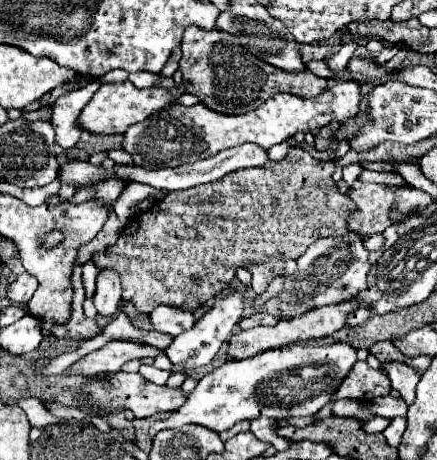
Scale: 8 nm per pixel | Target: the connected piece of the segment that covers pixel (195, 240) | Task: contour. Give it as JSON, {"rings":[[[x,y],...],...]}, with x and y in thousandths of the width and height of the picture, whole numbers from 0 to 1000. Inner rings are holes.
{"rings":[[[881,307],[835,333],[799,328],[771,350],[725,354],[703,324],[680,315],[680,328],[666,328],[643,350],[616,350],[584,367],[542,367],[510,389],[437,407],[428,415],[387,415],[341,459],[304,472],[268,528],[217,550],[213,567],[227,585],[249,580],[277,593],[281,654],[304,654],[323,680],[346,680],[355,663],[368,659],[442,676],[478,646],[501,641],[538,602],[538,585],[561,572],[602,572],[620,554],[684,563],[725,515],[794,511],[799,498],[789,476],[808,441],[794,424],[785,428],[785,420],[771,415],[767,393],[757,389],[762,372],[822,350],[895,350],[899,324],[904,311]]]}

